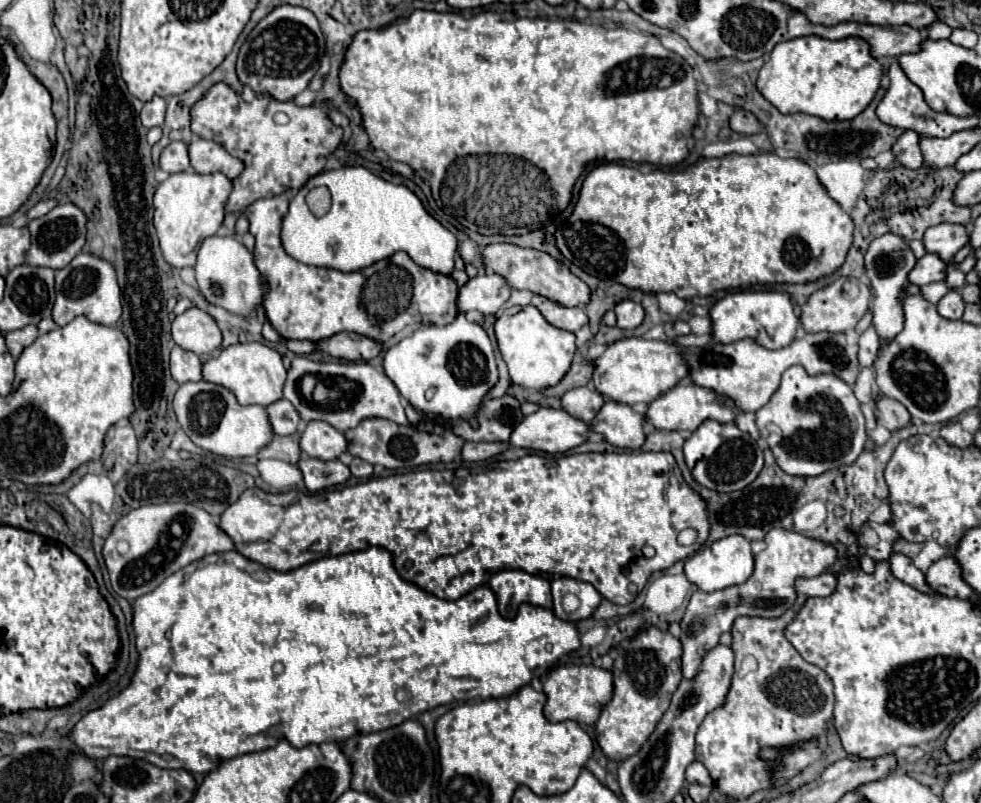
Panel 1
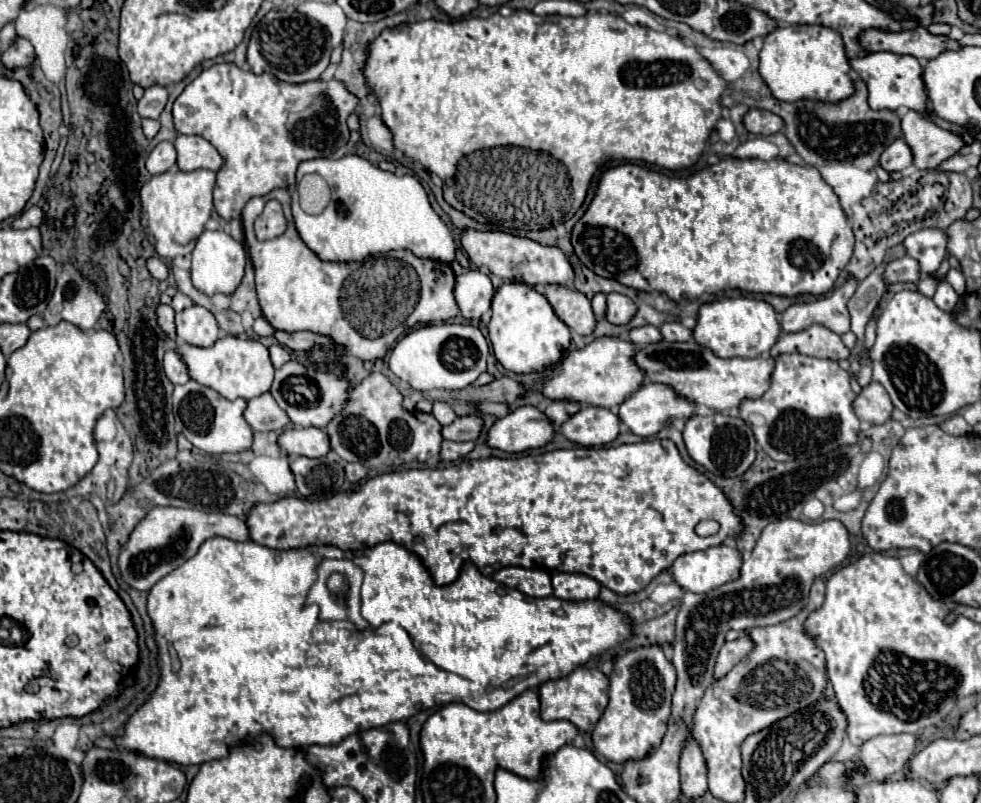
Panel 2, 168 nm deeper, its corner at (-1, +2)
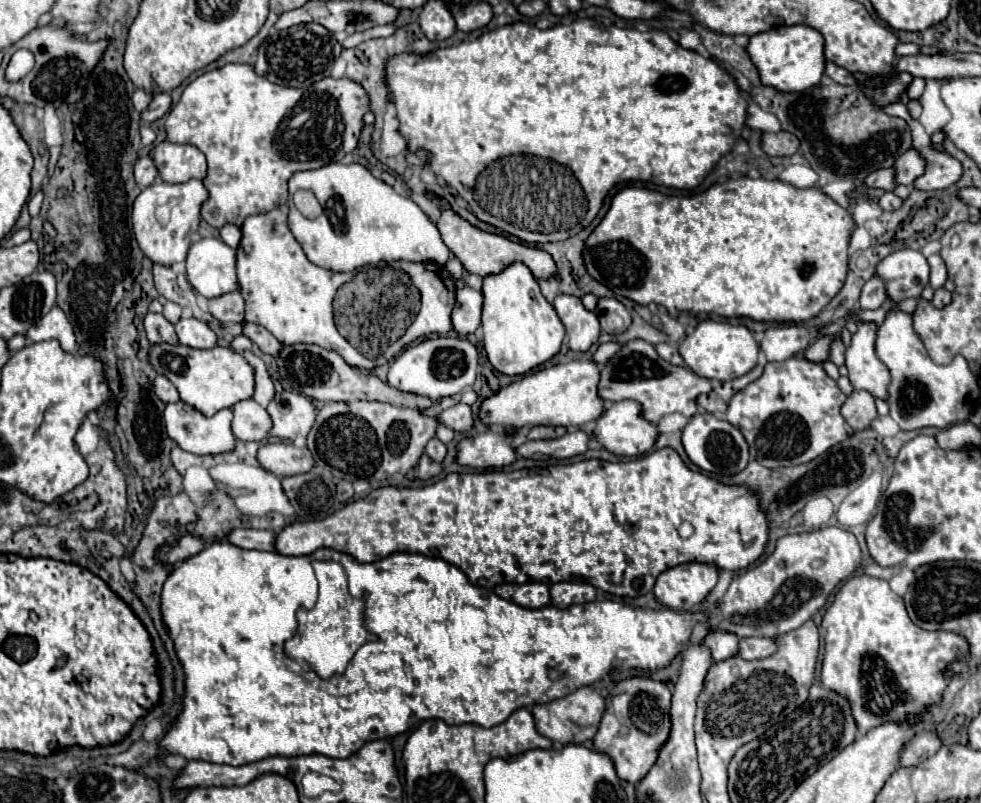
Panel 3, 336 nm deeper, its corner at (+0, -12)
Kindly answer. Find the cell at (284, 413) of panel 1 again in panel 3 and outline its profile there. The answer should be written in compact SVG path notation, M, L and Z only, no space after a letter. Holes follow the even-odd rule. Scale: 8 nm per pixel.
M241 400L233 408L233 424L231 430L235 438L245 442L261 442L269 438L271 418L263 406L255 400Z

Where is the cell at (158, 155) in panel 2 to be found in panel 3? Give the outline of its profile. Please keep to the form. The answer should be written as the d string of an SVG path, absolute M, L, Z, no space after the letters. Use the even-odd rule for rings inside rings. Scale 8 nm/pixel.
M143 156L135 162L135 182L139 188L147 188L149 184L155 182L159 174L155 172L155 164L151 164L149 156Z

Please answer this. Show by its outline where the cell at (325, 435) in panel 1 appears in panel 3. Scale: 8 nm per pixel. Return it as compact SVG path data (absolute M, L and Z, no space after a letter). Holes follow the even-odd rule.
M271 442L257 450L257 460L261 468L275 474L277 478L295 476L309 472L313 468L313 456L307 448L297 448L289 442Z

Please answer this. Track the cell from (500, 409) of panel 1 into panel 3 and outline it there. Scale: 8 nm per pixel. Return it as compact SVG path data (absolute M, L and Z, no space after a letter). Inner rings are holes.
M433 438L433 440L429 440L427 446L425 446L425 454L427 454L433 462L441 462L443 456L447 454L447 448L445 448L445 444L443 444L439 438Z

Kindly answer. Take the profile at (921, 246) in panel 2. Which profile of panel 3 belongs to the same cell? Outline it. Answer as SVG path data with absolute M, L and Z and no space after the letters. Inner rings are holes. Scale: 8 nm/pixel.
M905 248L883 258L875 266L875 274L885 284L887 296L893 302L901 302L905 298L921 296L929 280L929 266L921 252Z

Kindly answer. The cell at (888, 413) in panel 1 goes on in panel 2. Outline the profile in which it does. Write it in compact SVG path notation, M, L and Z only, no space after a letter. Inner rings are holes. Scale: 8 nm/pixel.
M872 382L870 386L862 388L858 398L854 400L854 410L856 410L856 416L864 422L884 424L890 420L894 404L888 392L884 390L884 386L880 386L878 382Z

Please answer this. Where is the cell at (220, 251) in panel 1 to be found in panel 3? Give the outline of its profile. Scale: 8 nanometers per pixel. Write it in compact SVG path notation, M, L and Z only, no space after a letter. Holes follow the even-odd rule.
M201 238L187 254L187 280L205 298L237 290L235 250L221 238Z

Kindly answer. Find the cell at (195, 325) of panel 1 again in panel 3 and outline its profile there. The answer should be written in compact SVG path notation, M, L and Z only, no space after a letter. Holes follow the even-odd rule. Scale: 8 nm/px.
M181 318L175 324L175 332L183 346L201 348L201 350L215 346L215 332L197 318Z

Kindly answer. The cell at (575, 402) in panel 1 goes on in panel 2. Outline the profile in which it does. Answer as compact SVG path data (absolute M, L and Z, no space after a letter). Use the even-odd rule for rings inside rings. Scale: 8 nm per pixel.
M552 400L548 408L544 410L548 418L554 422L554 426L562 426L570 416L574 416L582 406L574 400Z

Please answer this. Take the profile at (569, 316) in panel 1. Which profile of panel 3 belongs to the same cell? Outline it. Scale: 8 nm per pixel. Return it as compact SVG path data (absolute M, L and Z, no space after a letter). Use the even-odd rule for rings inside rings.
M559 294L553 306L567 330L569 348L575 352L589 350L589 346L597 342L601 332L597 316L591 310L587 310L577 296Z

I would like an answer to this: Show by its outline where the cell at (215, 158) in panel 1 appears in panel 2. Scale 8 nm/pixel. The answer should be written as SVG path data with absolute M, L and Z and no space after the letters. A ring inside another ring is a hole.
M178 136L174 146L178 150L178 168L184 172L198 168L218 172L224 166L224 158L218 154L218 150L200 136Z

